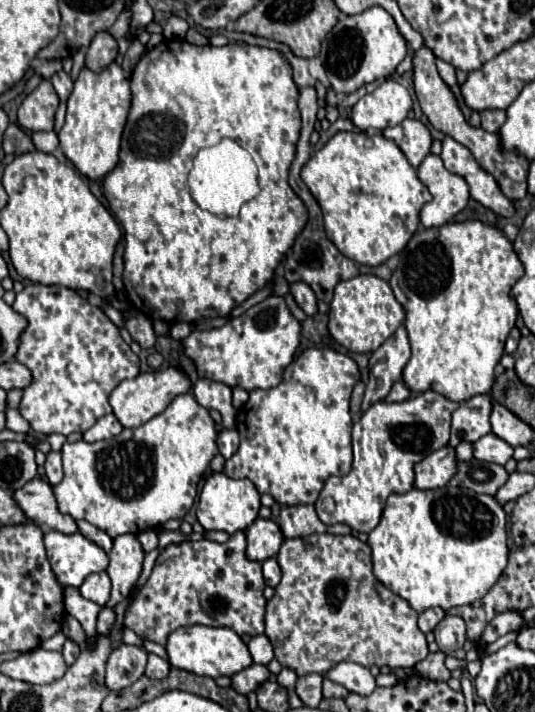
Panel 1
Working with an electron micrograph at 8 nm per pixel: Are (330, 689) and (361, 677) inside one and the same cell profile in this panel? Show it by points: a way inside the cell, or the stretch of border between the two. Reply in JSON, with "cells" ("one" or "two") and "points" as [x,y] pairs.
{"cells":"two","points":[[324,677],[329,678],[329,680],[332,680],[337,684],[341,684],[341,686],[344,686],[350,693]]}

